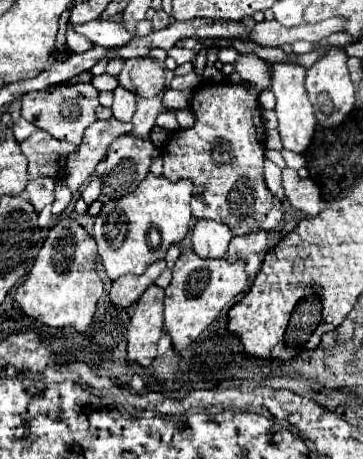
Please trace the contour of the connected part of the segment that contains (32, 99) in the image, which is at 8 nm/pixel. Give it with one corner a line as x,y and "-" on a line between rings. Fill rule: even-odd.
57,84
47,90
29,92
21,100
21,116
31,124
47,130
57,140
81,144
85,128
97,120
95,118
95,108
99,106
97,94
99,92
93,88
93,84
75,84
75,86

